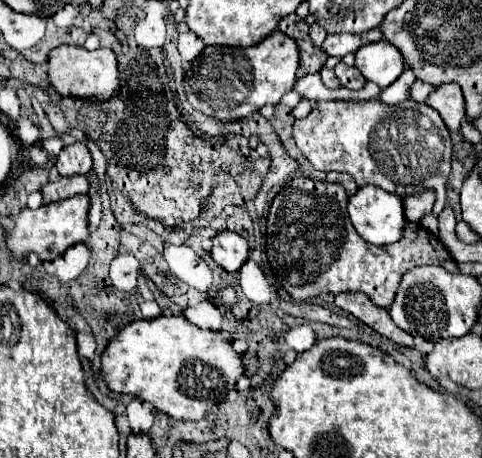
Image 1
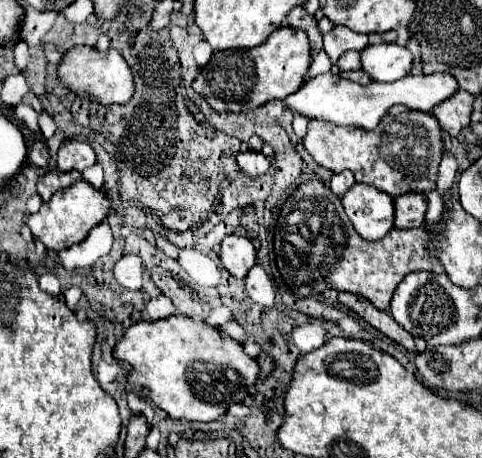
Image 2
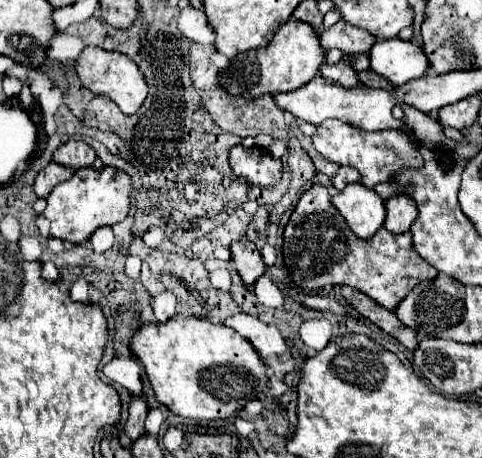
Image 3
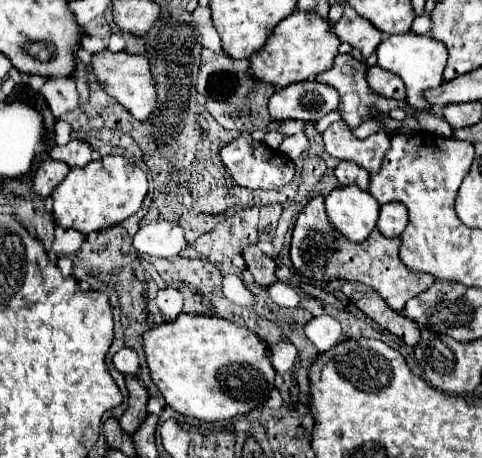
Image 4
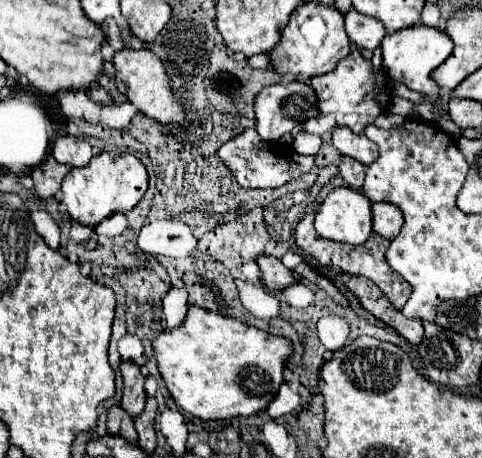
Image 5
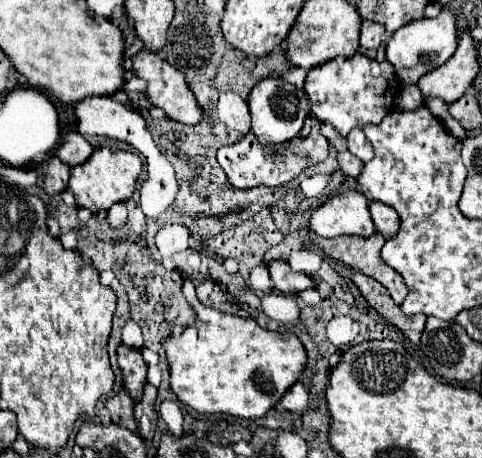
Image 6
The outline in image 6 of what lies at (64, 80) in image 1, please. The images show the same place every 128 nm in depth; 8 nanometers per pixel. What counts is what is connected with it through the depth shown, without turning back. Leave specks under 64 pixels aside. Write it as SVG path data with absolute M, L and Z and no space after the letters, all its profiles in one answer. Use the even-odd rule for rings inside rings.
M140 50L138 54L132 56L132 74L146 80L146 98L150 100L150 104L162 108L166 112L168 118L180 122L180 124L196 124L202 120L202 112L200 106L192 94L192 90L188 88L188 84L184 84L184 78L180 76L180 70L176 70L174 66L170 66L166 60L162 60L158 54L150 52L150 50Z

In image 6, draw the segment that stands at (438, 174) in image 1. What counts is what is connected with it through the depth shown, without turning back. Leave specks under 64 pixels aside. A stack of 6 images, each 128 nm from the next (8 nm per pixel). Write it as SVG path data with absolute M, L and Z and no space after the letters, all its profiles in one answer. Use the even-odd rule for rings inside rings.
M352 130L348 136L346 136L346 142L348 142L348 150L358 156L362 162L368 162L374 158L374 148L372 144L368 142L368 138L364 136L362 130Z

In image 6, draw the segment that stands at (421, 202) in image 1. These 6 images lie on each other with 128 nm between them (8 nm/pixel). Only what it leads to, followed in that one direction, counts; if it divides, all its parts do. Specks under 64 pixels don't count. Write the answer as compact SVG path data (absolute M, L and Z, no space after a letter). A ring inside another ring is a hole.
M370 202L370 214L376 226L376 232L380 232L386 238L396 236L398 228L400 228L400 220L396 210L392 210L390 206L382 204L382 202Z

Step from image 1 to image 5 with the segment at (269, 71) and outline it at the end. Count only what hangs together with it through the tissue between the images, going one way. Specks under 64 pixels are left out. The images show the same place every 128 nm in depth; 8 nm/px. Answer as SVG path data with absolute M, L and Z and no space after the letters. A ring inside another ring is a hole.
M302 2L290 16L290 22L280 32L280 42L268 52L270 68L278 74L304 74L308 78L326 74L336 68L340 58L348 56L350 40L344 32L344 16L334 8L324 8L316 2Z

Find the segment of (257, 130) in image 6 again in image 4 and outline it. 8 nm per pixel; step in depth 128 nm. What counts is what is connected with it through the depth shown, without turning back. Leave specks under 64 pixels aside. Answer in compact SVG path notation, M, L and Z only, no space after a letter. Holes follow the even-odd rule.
M314 78L276 90L268 102L268 110L274 120L296 118L316 122L336 108L338 92L328 84L316 82Z

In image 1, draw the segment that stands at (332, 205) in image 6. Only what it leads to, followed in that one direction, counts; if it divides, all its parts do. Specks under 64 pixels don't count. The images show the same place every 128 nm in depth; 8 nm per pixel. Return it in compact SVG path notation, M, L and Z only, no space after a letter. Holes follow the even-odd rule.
M362 186L354 196L350 196L348 202L348 214L356 228L356 232L368 240L370 244L392 244L402 238L402 230L406 226L406 214L404 214L404 202L400 196L384 192L376 186Z

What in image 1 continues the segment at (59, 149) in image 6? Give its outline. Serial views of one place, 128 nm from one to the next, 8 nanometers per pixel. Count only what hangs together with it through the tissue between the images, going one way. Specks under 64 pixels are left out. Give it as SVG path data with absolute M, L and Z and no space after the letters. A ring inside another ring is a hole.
M70 144L64 146L58 154L56 168L60 176L76 176L86 174L92 170L92 156L84 144Z

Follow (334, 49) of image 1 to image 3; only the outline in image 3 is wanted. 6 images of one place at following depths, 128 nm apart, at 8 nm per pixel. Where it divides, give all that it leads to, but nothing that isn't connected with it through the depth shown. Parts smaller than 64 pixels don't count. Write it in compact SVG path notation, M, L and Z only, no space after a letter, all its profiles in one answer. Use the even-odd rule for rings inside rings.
M344 20L336 22L332 28L324 30L320 34L320 46L324 50L338 48L344 54L356 54L356 52L368 52L376 38L362 28L352 28L352 24L344 24Z

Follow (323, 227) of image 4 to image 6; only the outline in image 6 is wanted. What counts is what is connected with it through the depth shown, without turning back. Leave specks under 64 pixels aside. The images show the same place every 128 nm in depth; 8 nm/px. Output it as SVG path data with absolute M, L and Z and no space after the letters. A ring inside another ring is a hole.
M310 230L310 232L308 232L308 238L310 238L312 244L316 244L326 256L330 256L330 258L334 258L334 260L340 260L340 262L344 262L346 266L350 266L350 268L354 268L354 270L360 270L362 274L374 278L374 280L380 282L384 288L388 288L388 292L390 292L390 296L392 296L392 300L394 300L396 304L402 304L402 302L404 302L404 298L406 298L406 284L404 284L402 276L400 276L394 268L386 266L384 260L380 258L380 248L382 248L384 242L386 242L384 236L380 236L380 234L376 232L376 234L368 236L368 238L360 238L360 236L336 236L336 238L330 238L330 240L328 240L328 238L316 236L316 234Z

